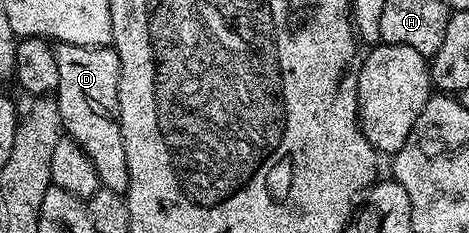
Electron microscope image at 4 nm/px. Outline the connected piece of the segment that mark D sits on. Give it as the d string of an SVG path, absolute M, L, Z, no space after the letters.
M58 44L55 58L56 65L59 67L56 99L65 135L72 137L82 147L84 154L88 154L88 158L92 158L92 166L96 166L96 174L101 187L125 194L128 190L128 158L124 154L122 128L115 119L118 115L118 83L120 82L118 53L110 46L89 48L75 44Z

